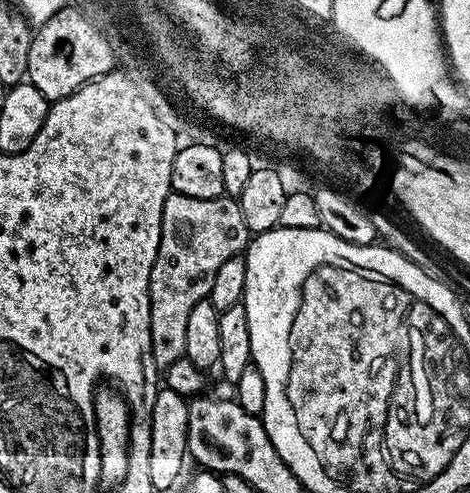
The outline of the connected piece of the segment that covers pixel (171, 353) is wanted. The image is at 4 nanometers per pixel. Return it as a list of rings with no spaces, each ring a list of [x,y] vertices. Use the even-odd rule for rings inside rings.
[[[173,191],[168,195],[162,212],[160,247],[150,276],[152,359],[160,371],[186,356],[188,314],[196,303],[209,298],[220,263],[239,256],[251,237],[237,200],[226,195],[216,199],[192,199]]]

